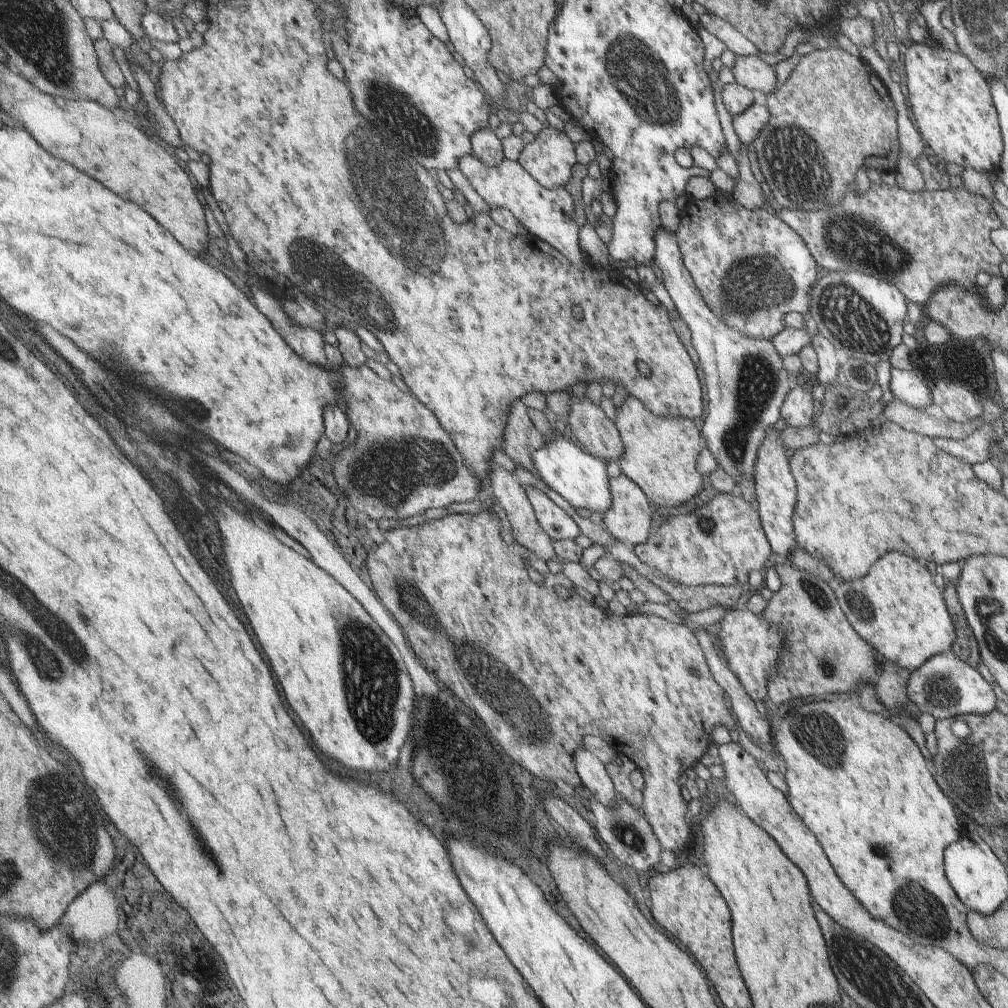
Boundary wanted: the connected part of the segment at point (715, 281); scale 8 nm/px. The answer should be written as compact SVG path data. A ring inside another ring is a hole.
M689 195L678 219L674 239L682 263L704 303L730 327L735 327L753 338L771 340L786 327L789 314L809 312L809 302L812 301L809 290L813 290L814 284L822 277L823 270L800 235L789 228L781 218L776 218L771 211L763 209L746 210L734 198L727 196L711 195L697 200Z

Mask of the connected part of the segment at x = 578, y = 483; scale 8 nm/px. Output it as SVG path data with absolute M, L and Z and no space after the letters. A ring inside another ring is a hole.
M556 440L532 452L532 461L544 484L564 498L573 509L585 508L589 512L605 513L610 509L612 496L607 488L607 472L602 460L595 460L581 452L571 441Z

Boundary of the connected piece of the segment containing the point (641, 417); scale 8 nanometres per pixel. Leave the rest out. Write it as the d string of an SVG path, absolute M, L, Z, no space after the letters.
M629 396L615 412L615 426L624 448L624 455L617 460L621 474L636 483L657 507L679 506L695 498L703 488L696 462L706 446L696 424L688 418L659 417Z

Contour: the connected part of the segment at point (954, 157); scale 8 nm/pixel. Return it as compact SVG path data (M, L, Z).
M931 41L913 42L901 51L907 102L915 120L915 128L921 137L921 145L931 148L933 160L943 164L951 162L963 168L967 166L982 173L987 170L998 172L1003 160L1003 135L1000 133L999 118L992 103L991 91L981 72L964 54L945 50Z

